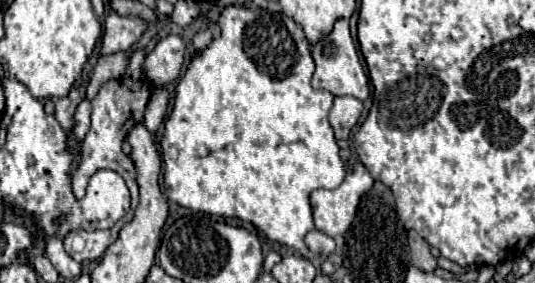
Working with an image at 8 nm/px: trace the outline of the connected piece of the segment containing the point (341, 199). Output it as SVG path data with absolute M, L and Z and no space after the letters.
M351 157L351 163L353 171L347 173L345 181L337 189L317 189L309 197L315 227L329 237L343 235L349 229L359 199L373 185L373 177L361 163L355 163L355 157Z

